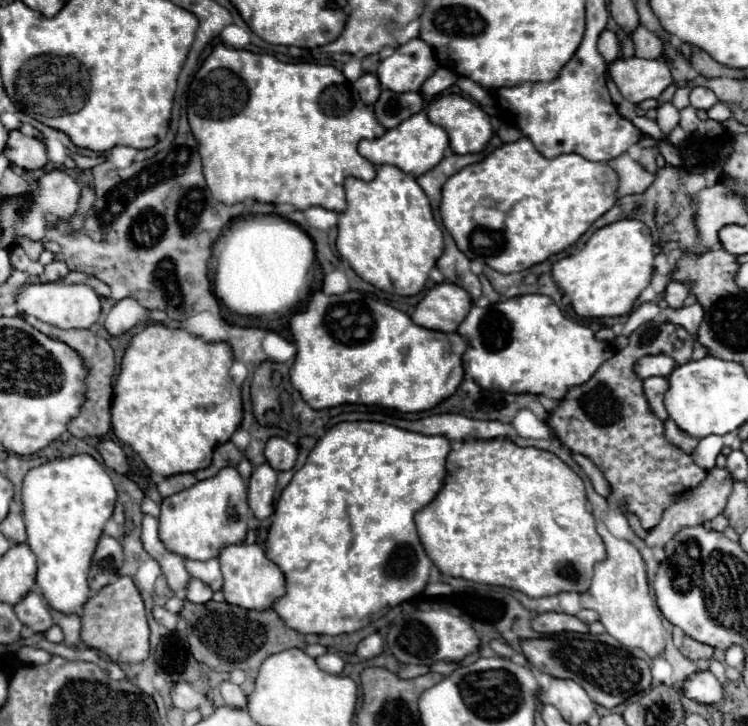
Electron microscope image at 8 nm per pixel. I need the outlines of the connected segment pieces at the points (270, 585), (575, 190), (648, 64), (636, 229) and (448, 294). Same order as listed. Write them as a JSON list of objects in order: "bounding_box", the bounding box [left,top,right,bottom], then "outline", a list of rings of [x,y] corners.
[{"bounding_box":[219,545,285,609],"outline":[[[227,545],[219,551],[219,563],[223,573],[223,595],[231,605],[239,605],[243,609],[269,609],[283,593],[285,579],[275,563],[271,563],[259,545]]]},{"bounding_box":[441,137,617,273],"outline":[[[521,137],[489,153],[483,161],[463,167],[443,185],[441,219],[457,247],[471,259],[499,273],[515,273],[545,261],[573,245],[617,201],[617,175],[607,163],[593,163],[577,153],[545,159],[529,139]]]},{"bounding_box":[609,57,673,105],"outline":[[[639,57],[615,59],[609,65],[609,77],[621,95],[635,105],[649,97],[657,99],[673,83],[673,75],[663,61],[649,61]]]},{"bounding_box":[551,219,653,317],"outline":[[[621,219],[597,229],[585,247],[551,269],[557,287],[569,295],[573,311],[581,317],[615,317],[633,309],[639,293],[653,275],[653,239],[649,227],[635,219]]]},{"bounding_box":[411,281,471,333],"outline":[[[443,281],[433,285],[425,293],[425,297],[415,307],[411,319],[425,329],[453,333],[465,319],[469,309],[471,309],[469,293],[453,283]]]}]

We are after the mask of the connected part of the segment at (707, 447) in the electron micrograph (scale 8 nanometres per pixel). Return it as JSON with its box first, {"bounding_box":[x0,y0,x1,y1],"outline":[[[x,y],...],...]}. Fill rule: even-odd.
{"bounding_box":[691,435,723,471],"outline":[[[709,435],[699,441],[699,445],[691,453],[691,457],[701,469],[709,471],[715,467],[715,459],[721,453],[721,447],[723,447],[723,439],[719,435]]]}

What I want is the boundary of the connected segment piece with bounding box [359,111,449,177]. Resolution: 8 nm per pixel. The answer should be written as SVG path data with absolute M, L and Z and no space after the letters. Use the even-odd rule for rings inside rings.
M421 111L421 113L413 115L413 119L407 119L401 123L401 127L395 127L393 131L385 131L385 135L379 139L373 139L373 141L363 139L359 143L359 153L365 159L369 159L373 165L395 165L401 171L413 173L417 177L429 169L433 169L443 159L447 145L449 145L449 137L443 131L443 127L429 123L425 111Z

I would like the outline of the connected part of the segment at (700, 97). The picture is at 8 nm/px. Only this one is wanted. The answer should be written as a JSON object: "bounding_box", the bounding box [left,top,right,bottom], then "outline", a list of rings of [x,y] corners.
{"bounding_box":[691,85,717,109],"outline":[[[699,85],[691,89],[691,105],[693,107],[697,107],[697,109],[709,109],[715,103],[717,103],[717,97],[715,97],[715,93],[711,89],[699,87]]]}

